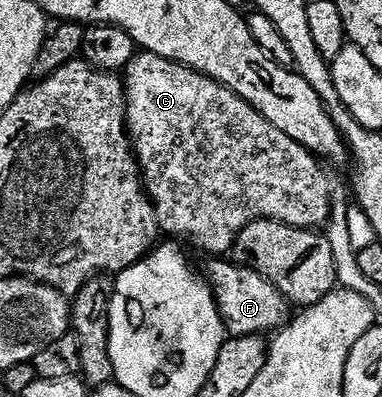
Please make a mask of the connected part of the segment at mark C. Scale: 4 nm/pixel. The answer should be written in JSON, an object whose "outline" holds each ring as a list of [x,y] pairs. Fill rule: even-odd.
{"outline":[[[147,51],[137,52],[136,57],[128,68],[123,70],[122,80],[124,82],[124,99],[126,102],[126,128],[130,138],[131,148],[136,154],[136,164],[142,170],[142,185],[149,197],[152,198],[152,205],[156,209],[156,218],[161,230],[169,233],[169,238],[179,239],[181,242],[189,241],[196,249],[201,249],[208,255],[224,255],[233,248],[236,243],[236,235],[250,223],[255,221],[280,221],[283,225],[292,225],[295,229],[319,230],[328,223],[328,216],[331,214],[331,191],[332,185],[324,174],[325,166],[306,147],[294,143],[290,135],[282,135],[274,123],[270,123],[250,103],[243,101],[234,91],[230,91],[225,85],[218,84],[204,73],[194,71],[185,65],[179,65],[177,61],[166,59],[162,55],[154,55]]]}

